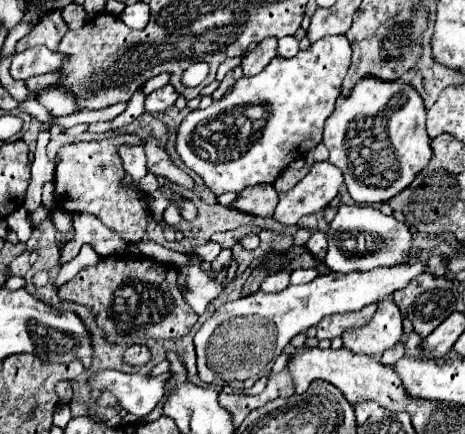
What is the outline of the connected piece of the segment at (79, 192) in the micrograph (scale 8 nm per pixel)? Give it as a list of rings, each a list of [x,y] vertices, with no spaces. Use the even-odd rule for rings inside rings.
[[[116,135],[102,141],[62,145],[58,149],[58,165],[54,173],[54,197],[60,211],[94,215],[126,243],[138,243],[144,237],[152,215],[146,193],[132,185],[124,185],[124,167],[118,157],[122,145],[142,145],[142,139],[138,135]]]

